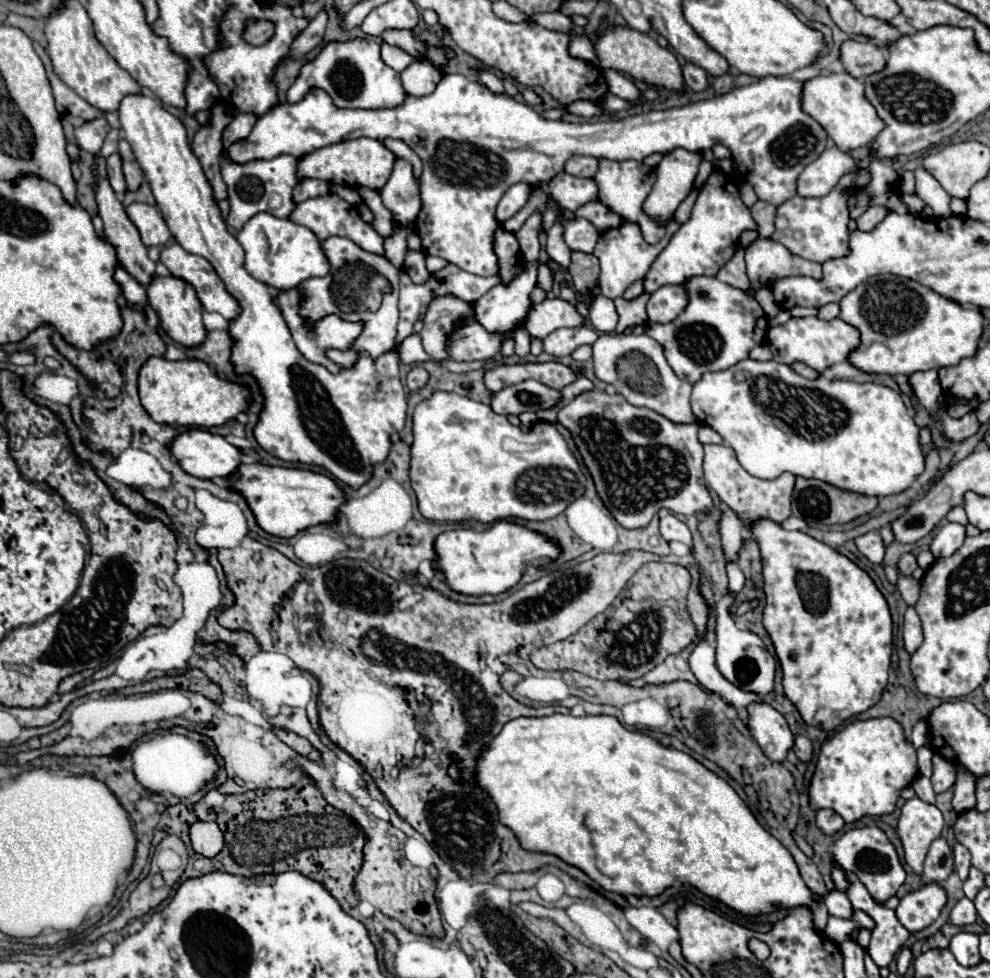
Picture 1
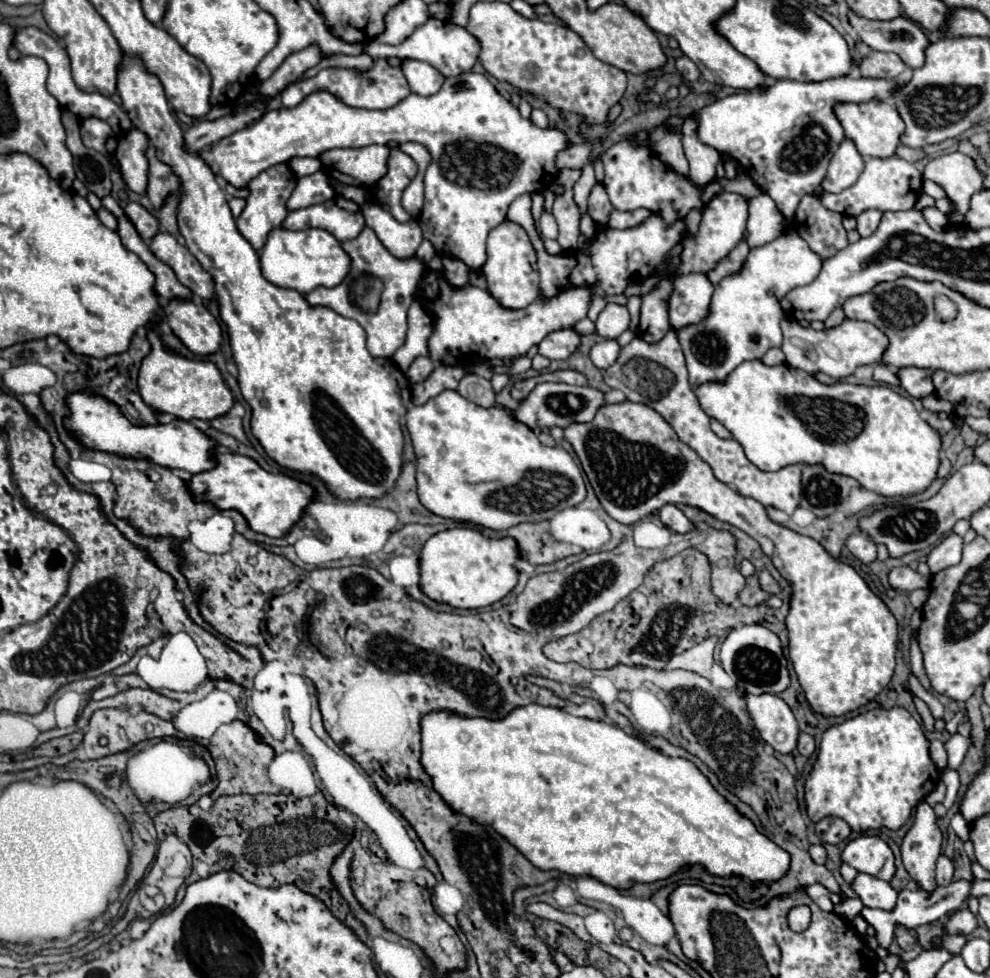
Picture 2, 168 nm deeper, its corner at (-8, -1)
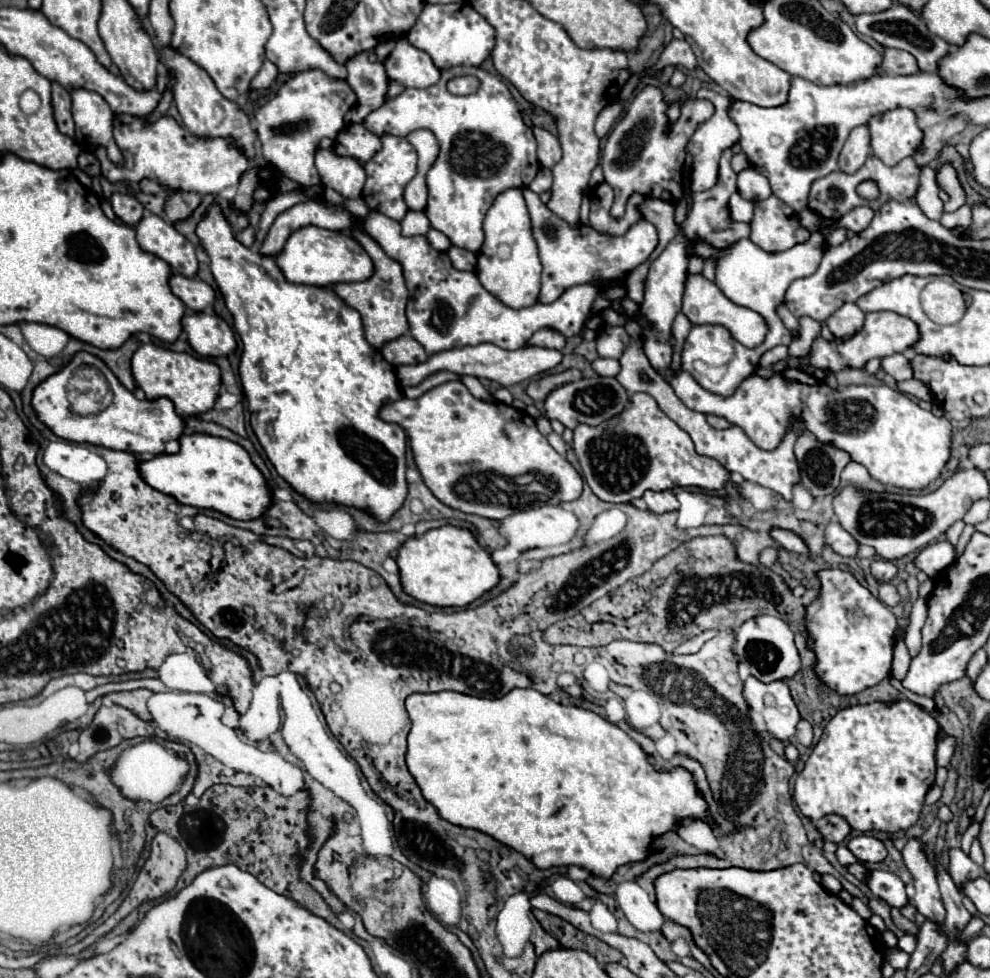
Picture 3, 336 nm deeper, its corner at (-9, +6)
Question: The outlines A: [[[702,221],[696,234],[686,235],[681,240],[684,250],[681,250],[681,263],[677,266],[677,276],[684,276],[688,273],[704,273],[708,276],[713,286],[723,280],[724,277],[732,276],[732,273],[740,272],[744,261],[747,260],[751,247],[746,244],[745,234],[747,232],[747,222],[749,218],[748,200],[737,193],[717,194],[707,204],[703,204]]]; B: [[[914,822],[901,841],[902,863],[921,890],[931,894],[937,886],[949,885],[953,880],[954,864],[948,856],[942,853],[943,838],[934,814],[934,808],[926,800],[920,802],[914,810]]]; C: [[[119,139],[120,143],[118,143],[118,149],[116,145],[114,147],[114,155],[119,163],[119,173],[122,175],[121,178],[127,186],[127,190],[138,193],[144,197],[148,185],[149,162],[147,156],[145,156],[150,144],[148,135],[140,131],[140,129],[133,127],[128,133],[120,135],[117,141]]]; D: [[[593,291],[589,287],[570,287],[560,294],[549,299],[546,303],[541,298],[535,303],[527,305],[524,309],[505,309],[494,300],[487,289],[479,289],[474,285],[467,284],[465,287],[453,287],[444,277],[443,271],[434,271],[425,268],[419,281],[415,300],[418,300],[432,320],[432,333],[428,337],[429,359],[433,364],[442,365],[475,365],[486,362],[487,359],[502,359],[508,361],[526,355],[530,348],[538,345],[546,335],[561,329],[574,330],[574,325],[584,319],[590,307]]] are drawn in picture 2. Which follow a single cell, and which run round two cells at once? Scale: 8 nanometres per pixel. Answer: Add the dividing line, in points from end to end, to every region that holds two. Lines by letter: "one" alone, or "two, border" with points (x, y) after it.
A: two, border (744, 239), (709, 271), (704, 273)
B: two, border (942, 853), (936, 859), (934, 865), (934, 877), (937, 885)
C: one
D: one

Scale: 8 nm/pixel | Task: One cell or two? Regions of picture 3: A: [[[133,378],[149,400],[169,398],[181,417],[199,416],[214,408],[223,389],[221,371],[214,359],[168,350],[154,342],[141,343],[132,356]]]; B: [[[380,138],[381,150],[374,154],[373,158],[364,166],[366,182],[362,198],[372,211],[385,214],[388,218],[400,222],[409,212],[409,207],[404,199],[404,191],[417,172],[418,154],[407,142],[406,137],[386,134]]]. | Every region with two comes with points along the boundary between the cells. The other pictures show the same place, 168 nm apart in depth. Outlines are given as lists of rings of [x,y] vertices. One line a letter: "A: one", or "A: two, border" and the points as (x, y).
A: one
B: one

